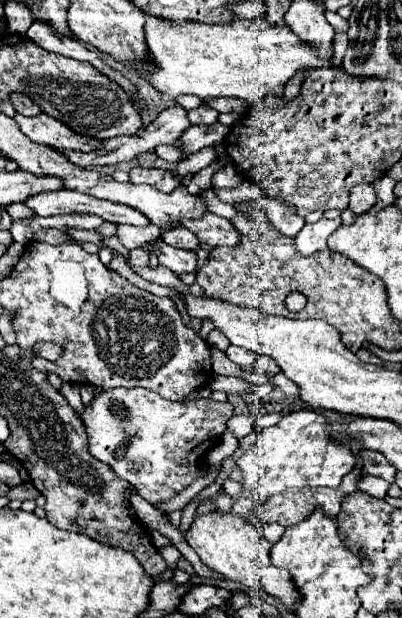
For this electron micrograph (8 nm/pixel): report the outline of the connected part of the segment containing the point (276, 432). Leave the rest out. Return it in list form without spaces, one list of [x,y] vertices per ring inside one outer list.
[[[297,410],[279,420],[271,428],[263,428],[259,440],[237,460],[243,470],[243,490],[233,496],[233,512],[241,518],[251,518],[253,510],[269,496],[285,492],[289,486],[329,486],[337,488],[347,472],[355,466],[355,456],[349,446],[331,440],[323,416],[313,410]]]

